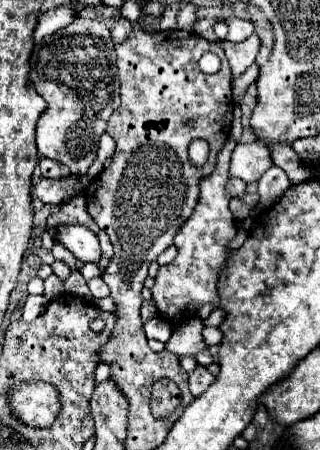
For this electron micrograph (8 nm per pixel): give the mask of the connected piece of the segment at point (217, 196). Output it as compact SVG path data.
M230 136L218 158L216 158L216 170L200 180L200 200L188 218L188 224L176 234L174 246L178 248L178 256L174 262L160 266L158 276L154 278L152 302L156 304L156 310L162 318L170 320L170 324L182 324L190 308L198 308L200 304L212 304L218 306L218 276L226 268L230 252L230 242L236 238L236 220L228 208L230 196L226 192L226 180L228 180L228 162L230 154L236 148L236 140Z

